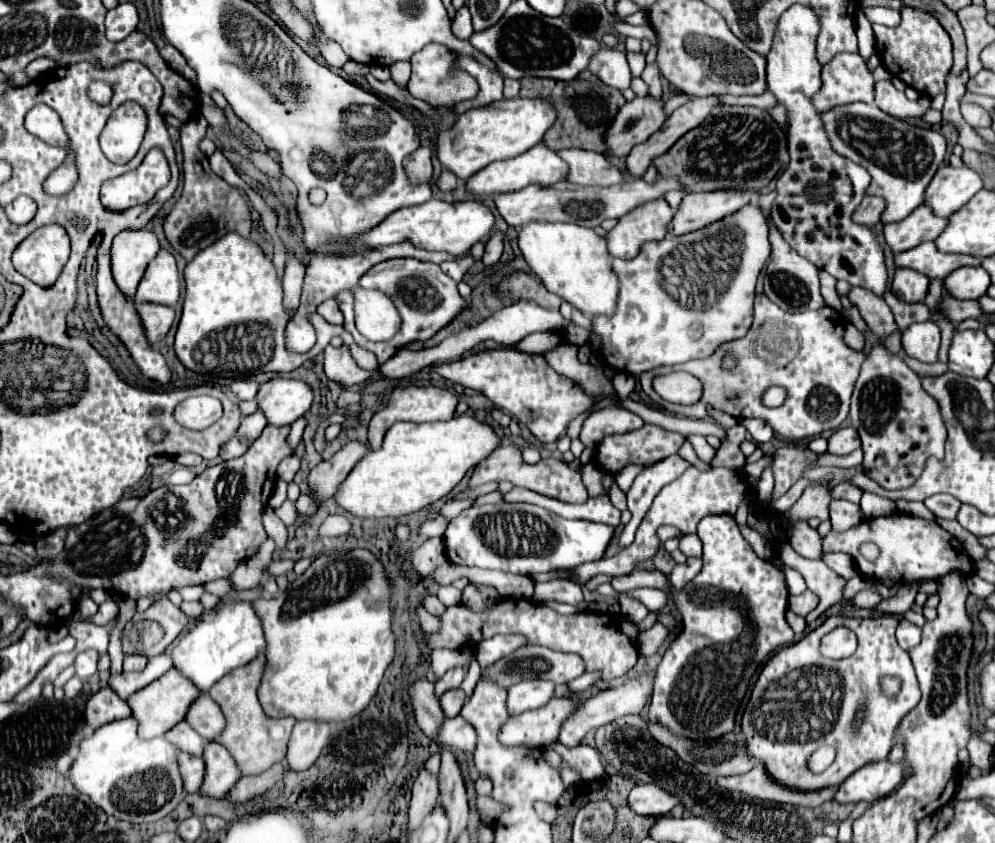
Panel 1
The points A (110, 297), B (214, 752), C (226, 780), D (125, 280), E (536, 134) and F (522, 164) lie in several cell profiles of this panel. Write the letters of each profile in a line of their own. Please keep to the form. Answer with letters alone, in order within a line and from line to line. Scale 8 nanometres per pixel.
A
B C
D
E
F

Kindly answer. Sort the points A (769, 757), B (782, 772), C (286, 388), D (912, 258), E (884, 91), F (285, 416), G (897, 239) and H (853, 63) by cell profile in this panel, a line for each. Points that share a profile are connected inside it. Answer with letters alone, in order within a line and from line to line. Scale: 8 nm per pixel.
A B
C F
D
E
G
H

